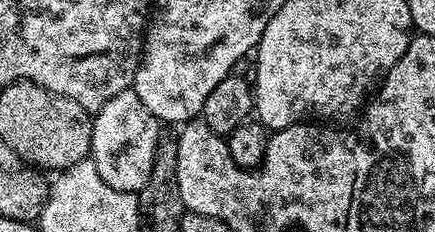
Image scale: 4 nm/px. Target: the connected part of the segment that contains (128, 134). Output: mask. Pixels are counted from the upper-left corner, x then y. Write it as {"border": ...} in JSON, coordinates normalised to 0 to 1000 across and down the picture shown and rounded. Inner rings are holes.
{"border":[[[301,379],[257,414],[248,448],[239,448],[214,496],[216,582],[207,625],[207,681],[221,707],[221,741],[248,793],[269,819],[306,836],[340,793],[340,759],[349,759],[354,642],[368,591],[368,530],[349,504],[331,448]]]}

